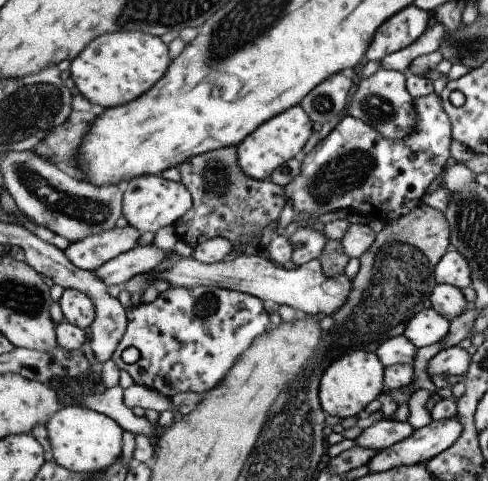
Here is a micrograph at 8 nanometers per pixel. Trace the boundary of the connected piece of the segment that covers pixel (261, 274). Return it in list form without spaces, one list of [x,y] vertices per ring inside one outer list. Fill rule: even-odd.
[[[241,253],[227,257],[223,262],[213,264],[202,263],[191,256],[190,258],[177,262],[171,269],[159,275],[157,274],[151,284],[159,277],[165,279],[170,286],[174,286],[175,288],[185,287],[192,289],[198,286],[216,286],[226,288],[227,290],[244,292],[248,295],[257,295],[257,298],[262,301],[272,301],[276,305],[289,305],[298,314],[308,315],[309,317],[314,315],[316,317],[331,316],[346,301],[351,288],[351,280],[344,273],[326,278],[321,272],[321,265],[318,260],[310,260],[296,267],[283,267],[272,263],[270,259],[266,260],[258,255],[243,255]]]

